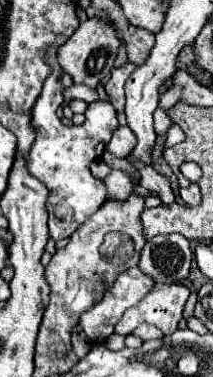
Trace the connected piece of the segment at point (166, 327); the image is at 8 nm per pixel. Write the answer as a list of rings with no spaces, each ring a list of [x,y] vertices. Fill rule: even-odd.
[[[154,285],[152,291],[136,307],[130,307],[122,315],[114,327],[114,333],[130,335],[142,323],[156,325],[164,335],[174,333],[178,321],[182,319],[182,309],[188,295],[190,289],[186,285]]]

